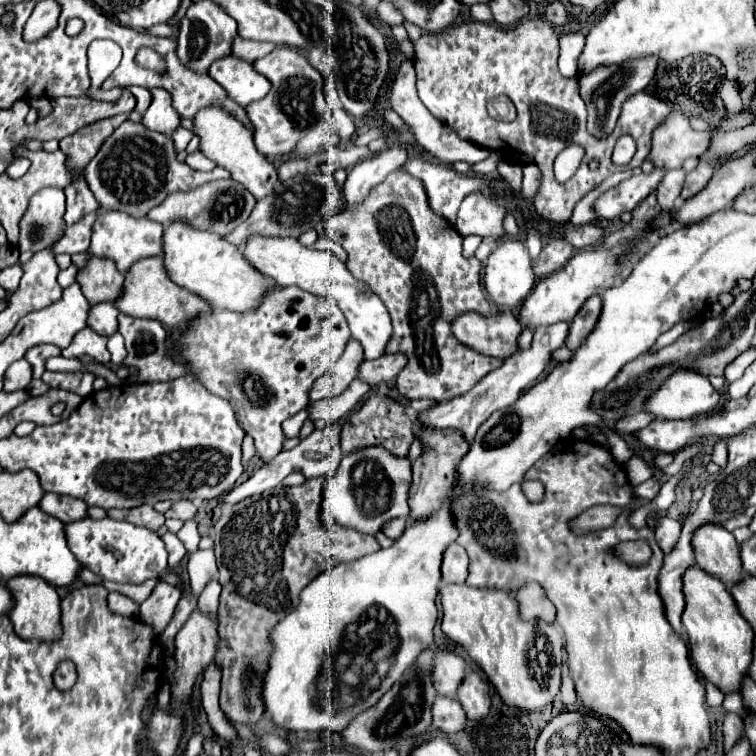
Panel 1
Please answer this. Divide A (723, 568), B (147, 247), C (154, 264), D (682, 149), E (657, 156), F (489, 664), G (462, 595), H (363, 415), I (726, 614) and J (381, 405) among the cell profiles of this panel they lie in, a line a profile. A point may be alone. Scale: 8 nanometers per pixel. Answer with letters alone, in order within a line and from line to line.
A
B
C
D E
F G
H J
I

